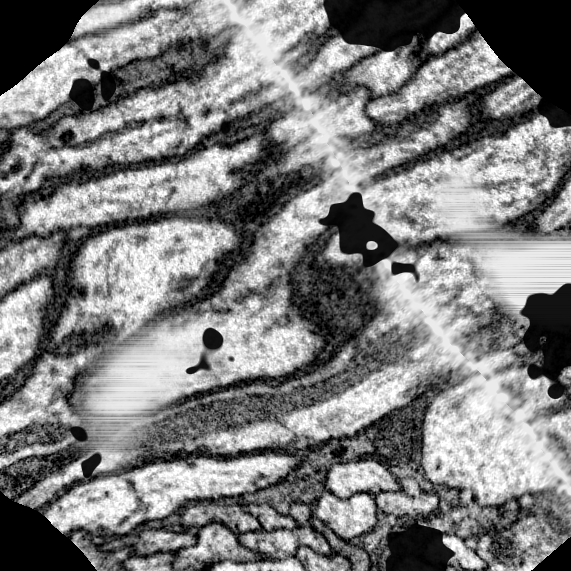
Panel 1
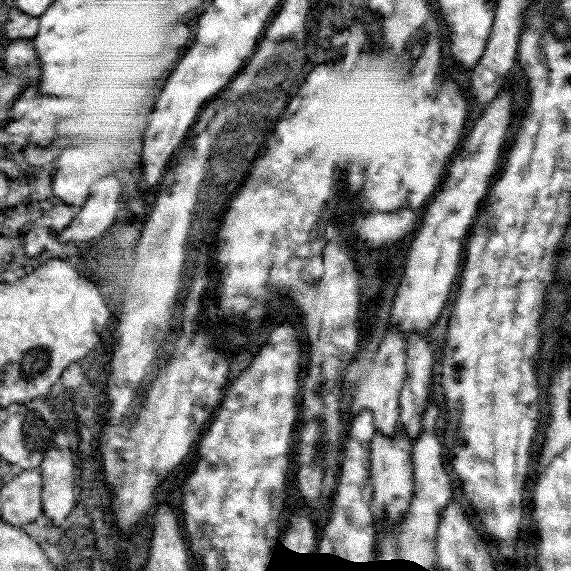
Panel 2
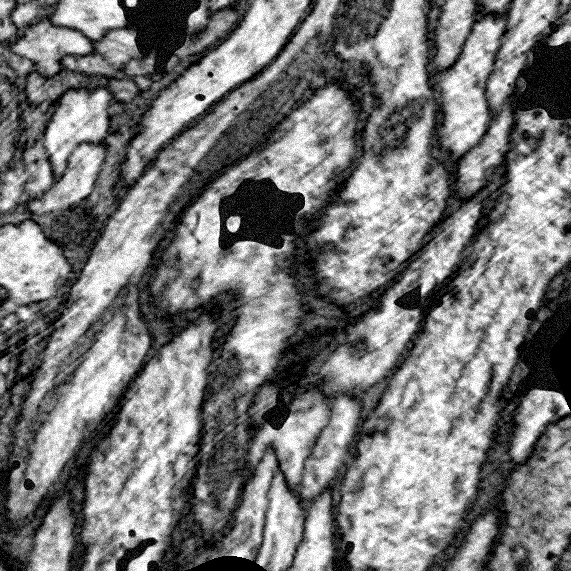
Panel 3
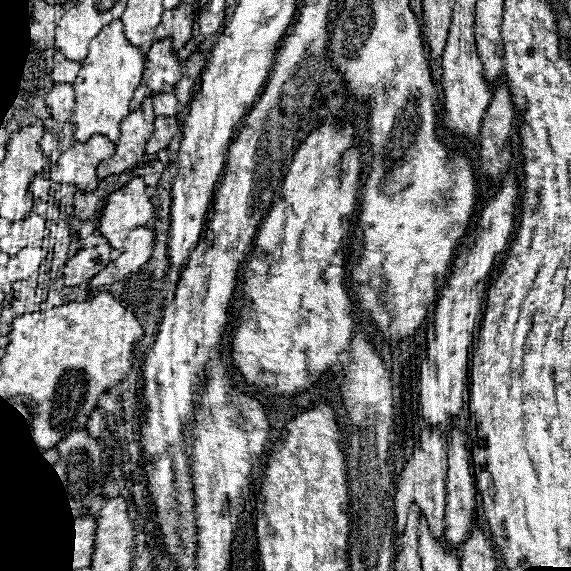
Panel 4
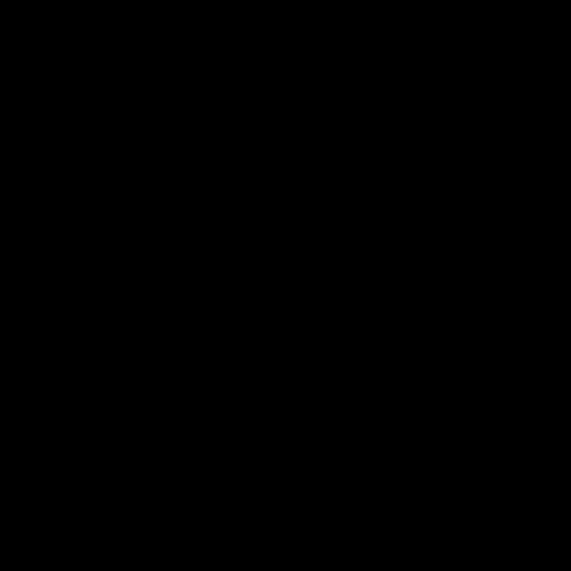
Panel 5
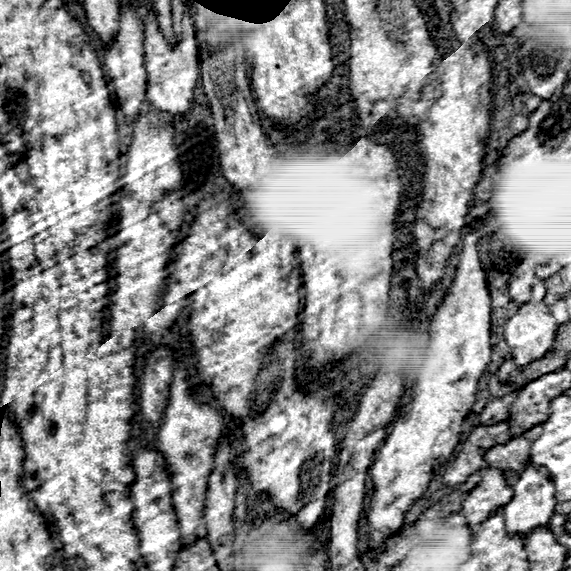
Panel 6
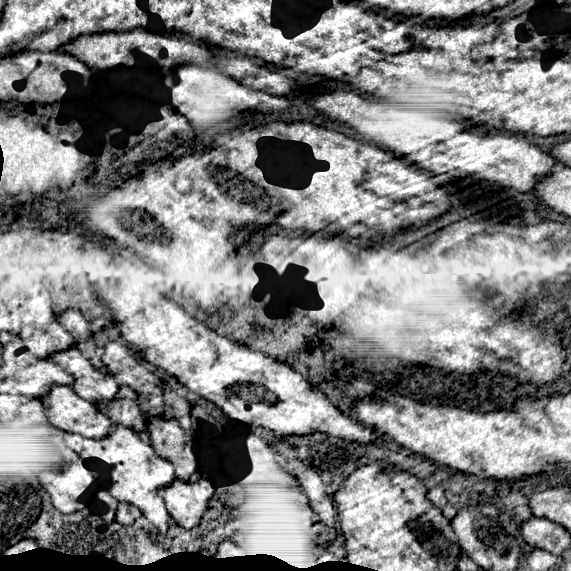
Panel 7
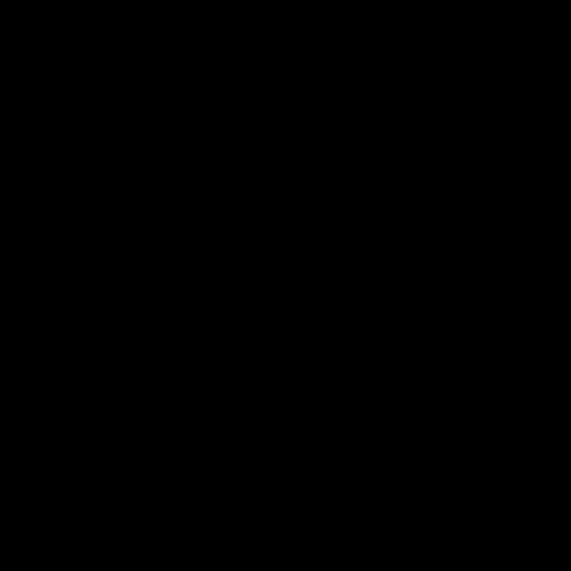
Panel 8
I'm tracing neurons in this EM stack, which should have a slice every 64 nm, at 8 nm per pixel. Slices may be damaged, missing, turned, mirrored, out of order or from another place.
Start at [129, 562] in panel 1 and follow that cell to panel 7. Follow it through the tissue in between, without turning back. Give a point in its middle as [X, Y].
[90, 383]

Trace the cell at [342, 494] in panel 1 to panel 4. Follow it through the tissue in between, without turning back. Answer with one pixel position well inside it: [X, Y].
[140, 241]

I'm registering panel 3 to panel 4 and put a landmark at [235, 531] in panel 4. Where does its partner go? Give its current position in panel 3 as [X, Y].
[64, 472]

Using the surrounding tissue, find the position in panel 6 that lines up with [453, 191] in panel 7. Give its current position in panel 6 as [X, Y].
[199, 177]

